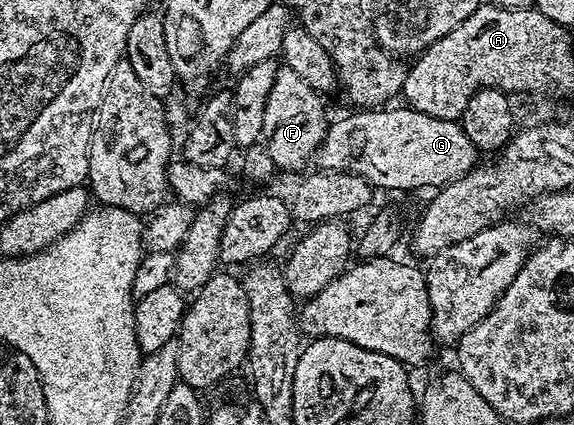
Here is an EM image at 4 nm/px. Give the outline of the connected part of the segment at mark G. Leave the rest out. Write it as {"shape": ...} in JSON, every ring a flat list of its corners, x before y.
{"shape":[[408,105,393,108,359,109,336,122,330,122,317,152,318,166,322,170,343,171,360,176,377,189,407,191,423,187,438,189,467,175,478,164,479,152,456,120,427,115]]}

